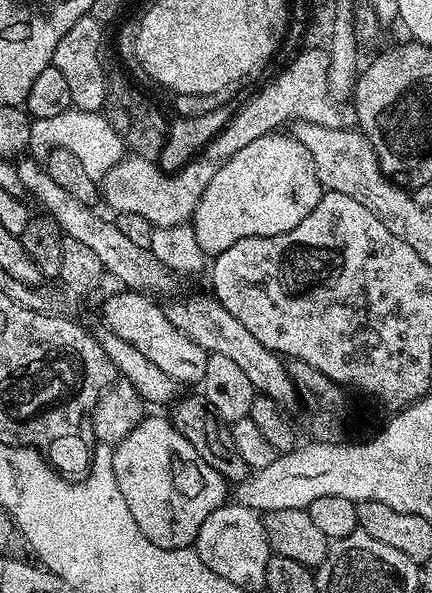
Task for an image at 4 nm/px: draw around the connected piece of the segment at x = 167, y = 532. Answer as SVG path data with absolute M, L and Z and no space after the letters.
M145 417L144 421L115 446L112 452L114 464L114 480L118 480L118 492L122 492L122 500L126 500L126 508L130 508L130 516L134 516L134 524L158 548L182 550L191 547L198 536L198 528L219 506L225 505L230 494L229 483L209 462L196 451L194 444L172 427L167 417Z

